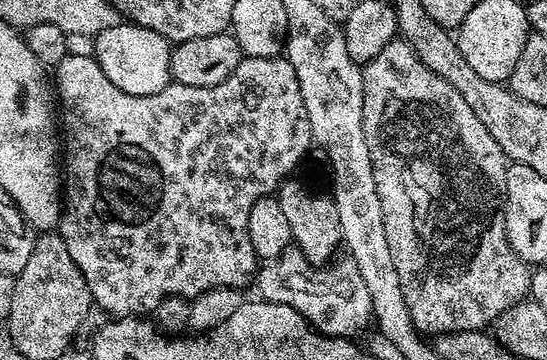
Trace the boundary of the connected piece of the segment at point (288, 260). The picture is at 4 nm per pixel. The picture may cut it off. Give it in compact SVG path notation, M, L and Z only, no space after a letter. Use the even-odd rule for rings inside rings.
M298 249L283 251L277 259L270 259L259 264L254 280L254 288L261 300L265 303L277 303L278 305L290 305L316 331L330 337L339 339L357 338L359 331L364 331L373 322L372 302L370 301L370 289L366 289L366 281L362 281L362 273L358 271L358 265L351 257L344 257L341 263L333 262L331 265L317 265L311 263Z

